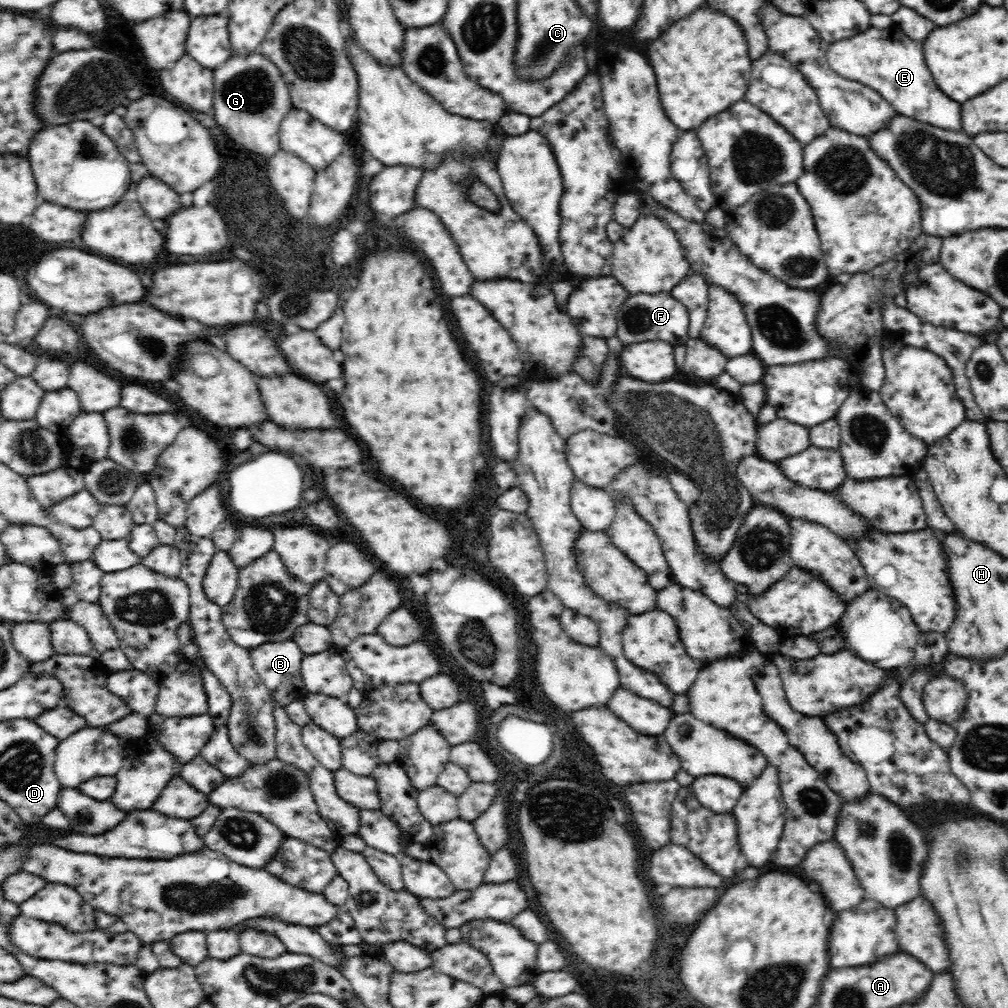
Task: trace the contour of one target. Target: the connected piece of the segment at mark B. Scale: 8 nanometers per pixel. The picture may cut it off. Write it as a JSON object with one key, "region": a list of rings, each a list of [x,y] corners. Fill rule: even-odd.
{"region":[[[293,639],[261,644],[250,650],[250,656],[279,707],[286,708],[307,695],[301,673],[305,656]]]}

